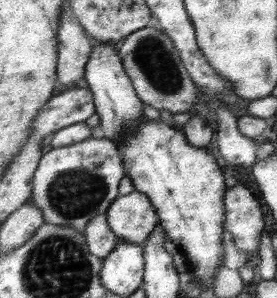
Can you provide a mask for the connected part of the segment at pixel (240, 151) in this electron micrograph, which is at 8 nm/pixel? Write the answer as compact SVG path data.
M220 104L214 115L217 116L217 146L221 155L227 164L237 166L242 174L248 174L257 160L259 141L243 136L238 129L238 117L234 117L225 105Z

